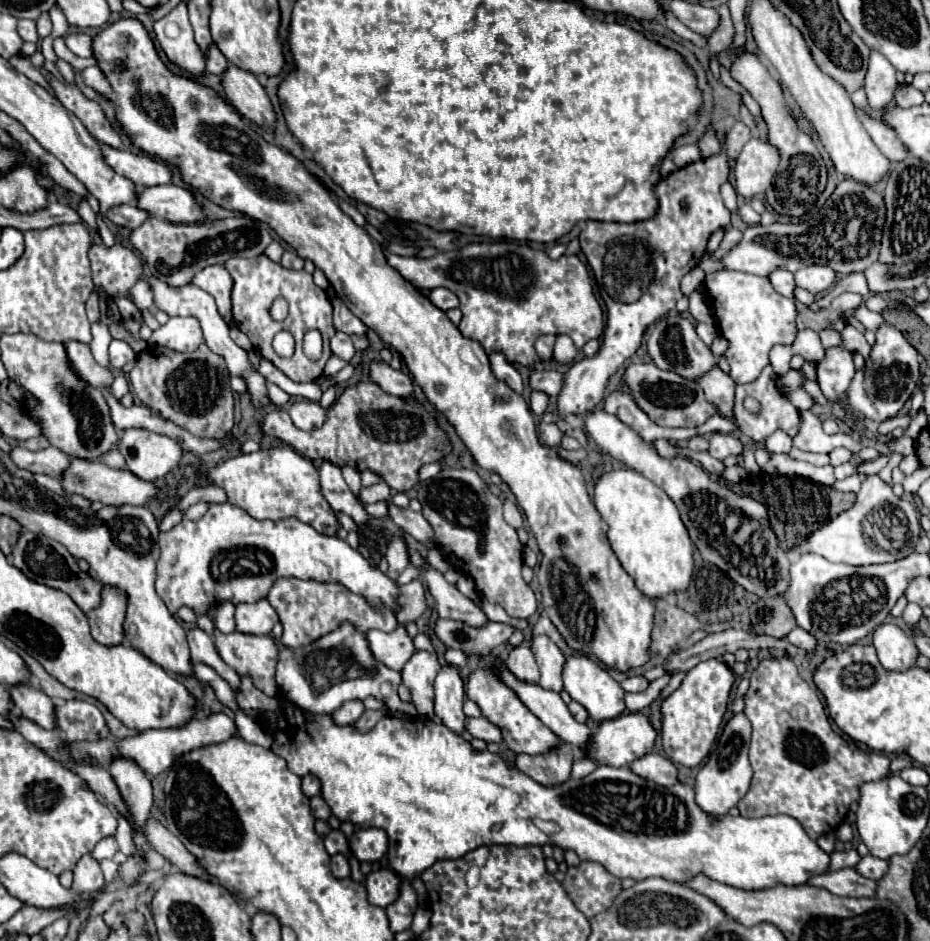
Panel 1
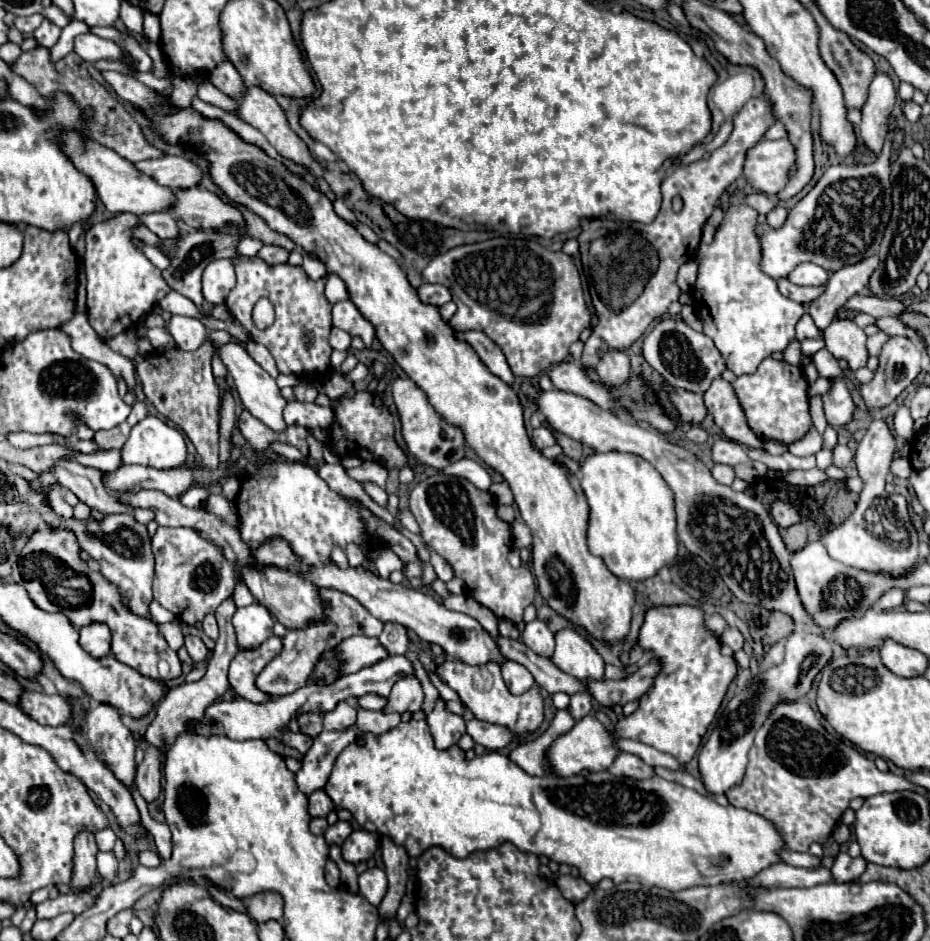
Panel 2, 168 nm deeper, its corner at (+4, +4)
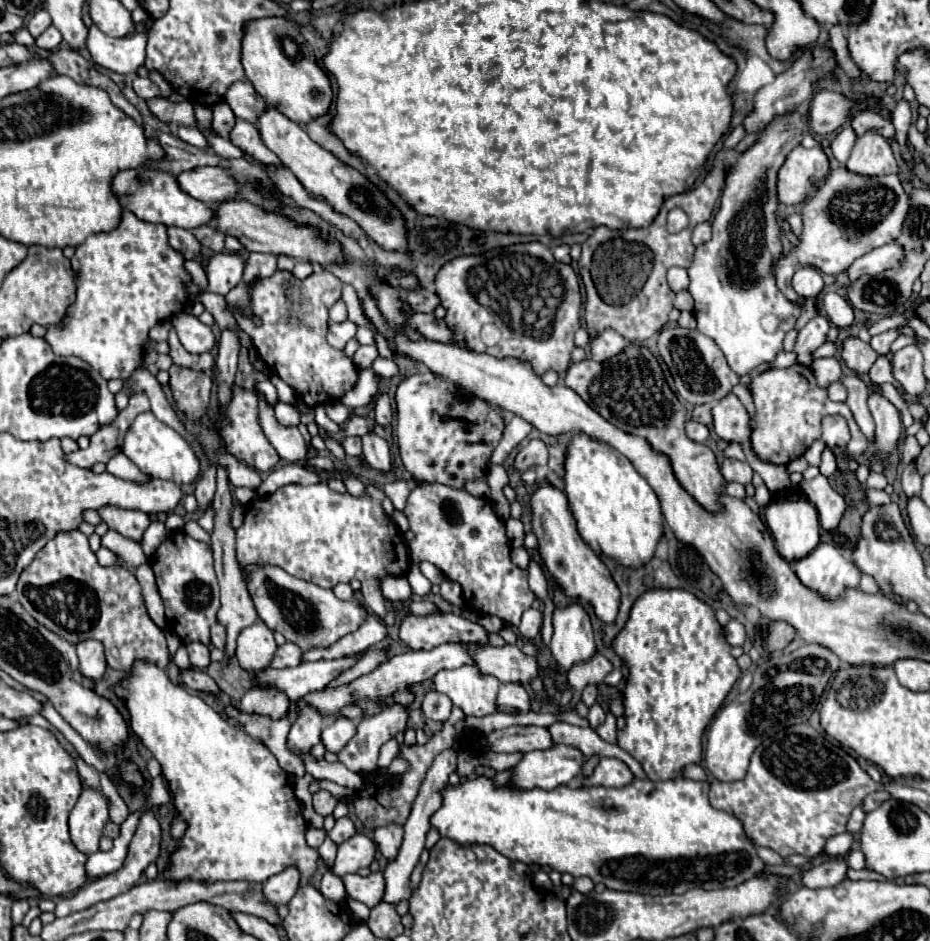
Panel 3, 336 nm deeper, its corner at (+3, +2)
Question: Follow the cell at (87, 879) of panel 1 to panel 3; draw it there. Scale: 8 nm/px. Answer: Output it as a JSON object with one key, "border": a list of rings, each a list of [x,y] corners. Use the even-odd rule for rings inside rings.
{"border":[[[83,789],[69,815],[69,831],[75,847],[85,855],[99,851],[101,831],[109,821],[107,803],[97,789]]]}

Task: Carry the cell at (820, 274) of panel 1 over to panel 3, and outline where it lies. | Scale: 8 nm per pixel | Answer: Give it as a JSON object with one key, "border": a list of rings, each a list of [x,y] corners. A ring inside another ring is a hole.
{"border":[[[799,267],[793,275],[793,289],[799,297],[817,297],[823,289],[823,277],[815,267]]]}

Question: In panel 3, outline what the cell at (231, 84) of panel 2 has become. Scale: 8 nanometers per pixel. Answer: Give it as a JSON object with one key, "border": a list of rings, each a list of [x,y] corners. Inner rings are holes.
{"border":[[[233,83],[233,87],[229,87],[225,95],[225,101],[233,109],[235,117],[245,119],[253,125],[257,125],[261,113],[267,109],[265,99],[253,89],[251,83]]]}

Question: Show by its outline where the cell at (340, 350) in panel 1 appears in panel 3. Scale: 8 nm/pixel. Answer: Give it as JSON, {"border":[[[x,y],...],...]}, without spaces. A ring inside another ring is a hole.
{"border":[[[343,321],[343,323],[337,323],[337,325],[329,325],[329,333],[327,333],[327,341],[335,347],[335,349],[343,349],[345,343],[349,339],[355,337],[355,331],[357,331],[357,325],[353,321]]]}

